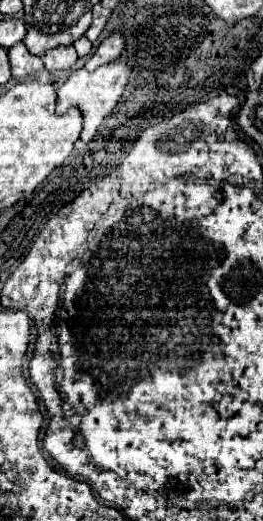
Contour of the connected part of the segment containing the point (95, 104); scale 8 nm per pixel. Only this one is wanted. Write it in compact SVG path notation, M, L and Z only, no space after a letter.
M114 61L114 63L106 63L102 67L98 67L94 73L88 73L86 69L76 71L74 75L68 77L66 83L62 83L58 87L58 103L56 103L56 111L58 115L66 113L68 107L76 105L82 109L84 115L84 131L82 131L82 141L90 141L94 137L94 133L98 131L100 123L104 121L106 115L110 115L110 111L116 107L126 83L130 77L130 65L122 63L122 61Z

